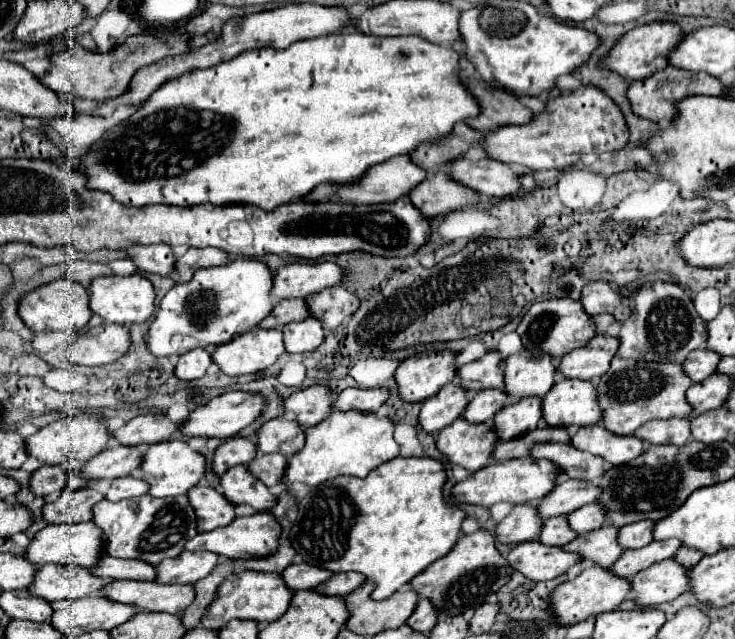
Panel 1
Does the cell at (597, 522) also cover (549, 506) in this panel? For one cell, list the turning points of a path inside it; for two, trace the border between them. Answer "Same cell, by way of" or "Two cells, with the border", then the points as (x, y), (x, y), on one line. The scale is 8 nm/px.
Two cells, with the border (566, 517), (569, 514), (571, 514), (571, 512), (574, 512), (575, 510), (581, 508), (581, 506), (590, 503), (595, 503), (597, 501)

